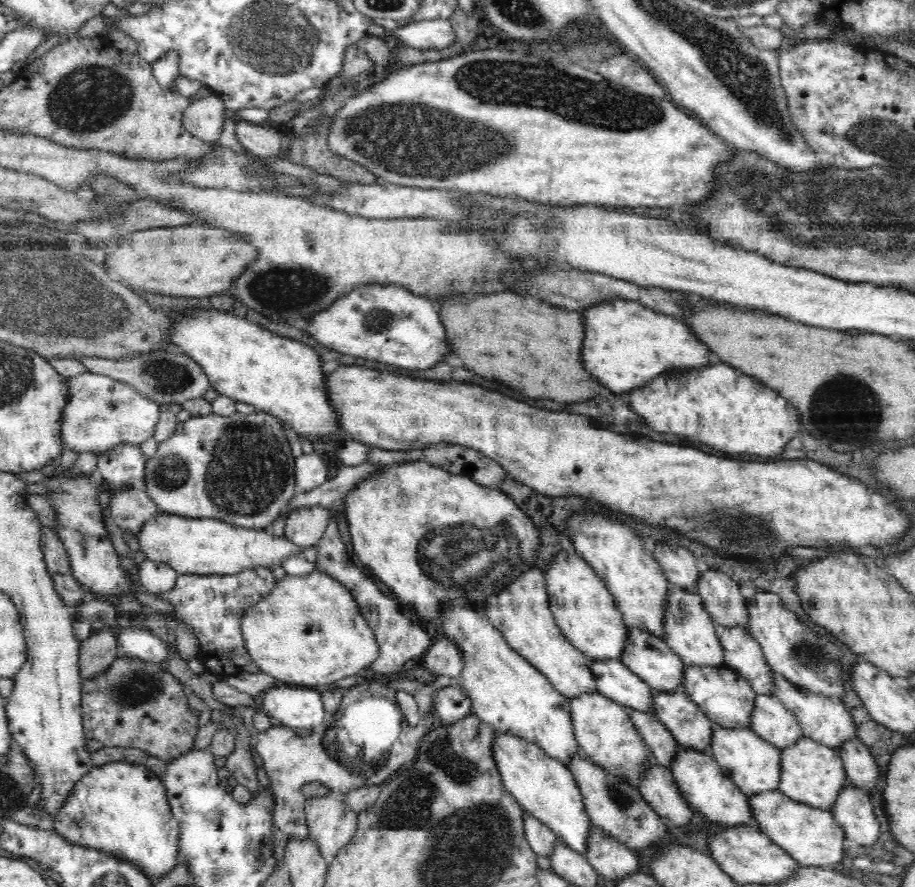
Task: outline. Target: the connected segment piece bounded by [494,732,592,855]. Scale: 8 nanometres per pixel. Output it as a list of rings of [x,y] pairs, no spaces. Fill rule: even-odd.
[[[496,732],[495,738],[494,761],[505,790],[510,792],[526,814],[538,818],[550,827],[559,840],[566,843],[570,849],[585,855],[592,824],[586,815],[580,789],[568,766],[547,756],[538,744],[527,742],[518,736]]]

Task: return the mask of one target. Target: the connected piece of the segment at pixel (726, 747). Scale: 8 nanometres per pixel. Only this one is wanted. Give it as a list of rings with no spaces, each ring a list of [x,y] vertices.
[[[749,726],[739,729],[712,727],[712,746],[709,753],[718,762],[722,772],[746,796],[764,791],[778,791],[782,772],[782,752],[758,736]]]

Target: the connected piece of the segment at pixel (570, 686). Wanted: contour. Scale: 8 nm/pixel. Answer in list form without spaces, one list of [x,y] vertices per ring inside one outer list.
[[[537,566],[502,587],[498,594],[492,593],[485,600],[484,613],[489,622],[502,632],[510,647],[546,675],[558,692],[570,699],[582,693],[597,692],[590,660],[562,634],[562,629],[556,624],[549,607],[545,574]]]

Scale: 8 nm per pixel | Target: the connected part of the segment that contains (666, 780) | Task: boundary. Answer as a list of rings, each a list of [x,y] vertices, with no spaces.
[[[651,763],[652,766],[644,772],[639,791],[645,802],[662,818],[670,820],[672,826],[686,826],[693,818],[689,805],[682,798],[672,772]]]

